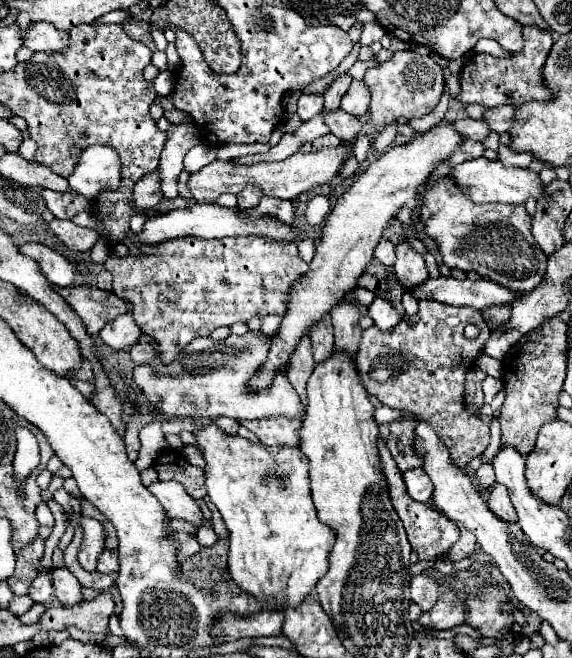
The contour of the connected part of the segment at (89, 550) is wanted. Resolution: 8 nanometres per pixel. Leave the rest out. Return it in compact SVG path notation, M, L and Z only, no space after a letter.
M80 515L80 525L84 531L84 537L78 551L78 563L92 573L96 569L98 555L104 551L104 527L96 519L86 515Z

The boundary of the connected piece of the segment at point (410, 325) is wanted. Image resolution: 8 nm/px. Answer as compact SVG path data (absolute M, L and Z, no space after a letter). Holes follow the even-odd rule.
M420 299L418 313L404 317L392 331L382 333L370 327L362 333L356 357L362 385L370 395L378 397L382 405L402 411L400 419L390 421L388 435L388 449L402 473L422 465L422 457L418 457L414 449L416 423L420 421L434 427L456 467L466 467L468 461L482 455L488 447L488 425L464 409L464 375L472 367L470 359L476 359L476 353L484 349L488 335L490 327L478 309L452 307L432 299ZM468 323L480 327L476 339L464 337L464 327Z

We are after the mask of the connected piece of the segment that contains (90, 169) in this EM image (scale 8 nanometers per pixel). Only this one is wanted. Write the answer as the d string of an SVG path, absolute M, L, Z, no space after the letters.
M90 145L82 151L74 173L68 177L70 189L96 199L102 191L118 189L120 185L120 159L110 145Z

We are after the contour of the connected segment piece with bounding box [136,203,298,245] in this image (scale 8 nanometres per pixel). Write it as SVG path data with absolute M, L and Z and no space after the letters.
M196 203L196 205L184 207L184 209L168 211L158 217L150 217L144 223L144 227L136 239L142 245L158 245L158 243L164 243L170 239L182 239L182 237L222 239L222 237L238 237L238 235L262 235L262 237L270 237L274 241L296 241L298 239L298 231L294 227L288 227L282 221L274 221L270 217L248 219L248 217L242 217L238 209L228 209L228 207L220 207L214 203Z

